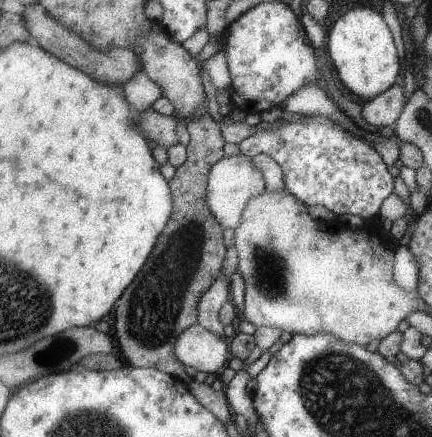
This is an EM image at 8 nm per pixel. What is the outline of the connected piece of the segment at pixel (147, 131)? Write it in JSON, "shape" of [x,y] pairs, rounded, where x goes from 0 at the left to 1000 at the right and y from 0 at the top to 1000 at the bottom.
{"shape":[[[359,247],[333,252],[317,272],[324,293],[333,293],[333,311],[352,320],[352,330],[366,330],[375,339],[394,339],[414,327],[407,288],[412,272],[405,265],[377,263],[361,256]]]}

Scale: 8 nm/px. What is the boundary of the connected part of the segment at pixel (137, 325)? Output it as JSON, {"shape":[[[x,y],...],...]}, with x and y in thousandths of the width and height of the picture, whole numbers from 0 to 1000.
{"shape":[[[481,252],[472,261],[435,270],[433,291],[440,302],[440,325],[433,330],[433,371],[405,384],[407,398],[396,412],[396,439],[403,451],[403,490],[387,510],[384,526],[368,540],[359,572],[352,574],[352,595],[343,595],[343,613],[324,622],[324,641],[287,668],[275,686],[264,737],[275,787],[287,815],[301,835],[329,842],[361,842],[407,863],[419,872],[438,874],[444,865],[431,854],[428,838],[407,819],[407,778],[435,748],[458,739],[458,691],[468,686],[472,668],[509,627],[523,563],[514,554],[514,515],[488,485],[479,462],[479,426],[488,384],[514,364],[519,320],[509,302],[509,284],[491,272]]]}

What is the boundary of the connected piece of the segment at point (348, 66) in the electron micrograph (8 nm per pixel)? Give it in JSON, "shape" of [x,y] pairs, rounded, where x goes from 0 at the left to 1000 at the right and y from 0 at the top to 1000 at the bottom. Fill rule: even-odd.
{"shape":[[[824,14],[801,23],[759,73],[752,96],[762,144],[775,151],[787,183],[817,215],[847,229],[903,208],[926,165],[921,114],[907,92],[903,64],[889,50],[884,32],[852,14]]]}

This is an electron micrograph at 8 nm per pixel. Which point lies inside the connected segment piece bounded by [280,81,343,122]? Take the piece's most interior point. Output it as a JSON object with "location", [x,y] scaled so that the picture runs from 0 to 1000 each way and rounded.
{"location":[718,229]}

